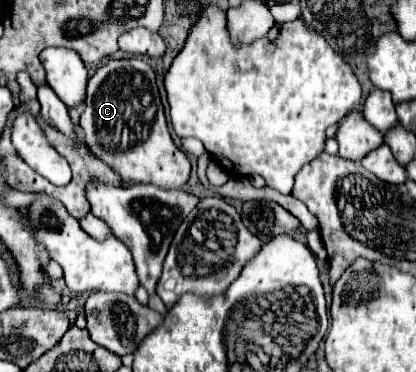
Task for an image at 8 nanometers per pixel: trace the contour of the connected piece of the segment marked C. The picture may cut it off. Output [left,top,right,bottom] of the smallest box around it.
[79,57,191,189]

